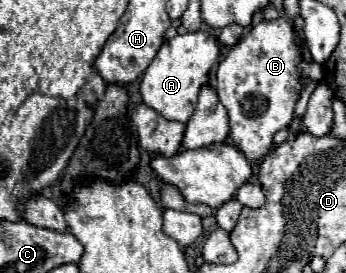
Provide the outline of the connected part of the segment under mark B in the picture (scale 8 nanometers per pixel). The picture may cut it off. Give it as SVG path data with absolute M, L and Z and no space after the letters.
M280 16L272 22L258 22L252 30L222 58L216 68L216 92L228 110L230 136L248 160L266 156L272 148L272 136L288 128L294 120L294 108L302 94L302 78L298 72L300 46L294 26Z

